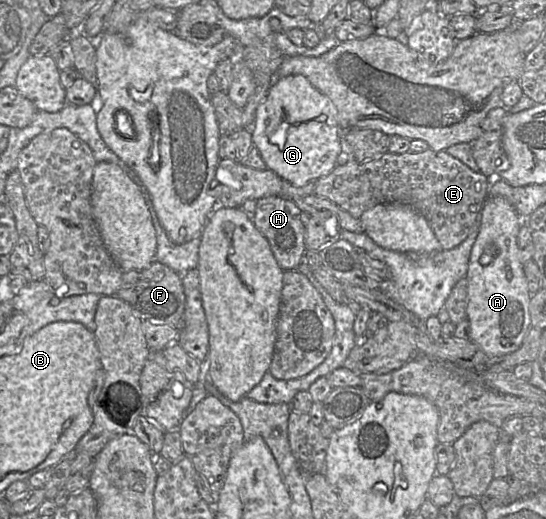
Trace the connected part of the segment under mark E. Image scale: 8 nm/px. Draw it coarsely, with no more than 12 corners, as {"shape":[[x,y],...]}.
{"shape":[[445,150],[336,165],[314,194],[354,218],[409,204],[442,249],[467,238],[488,179]]}

